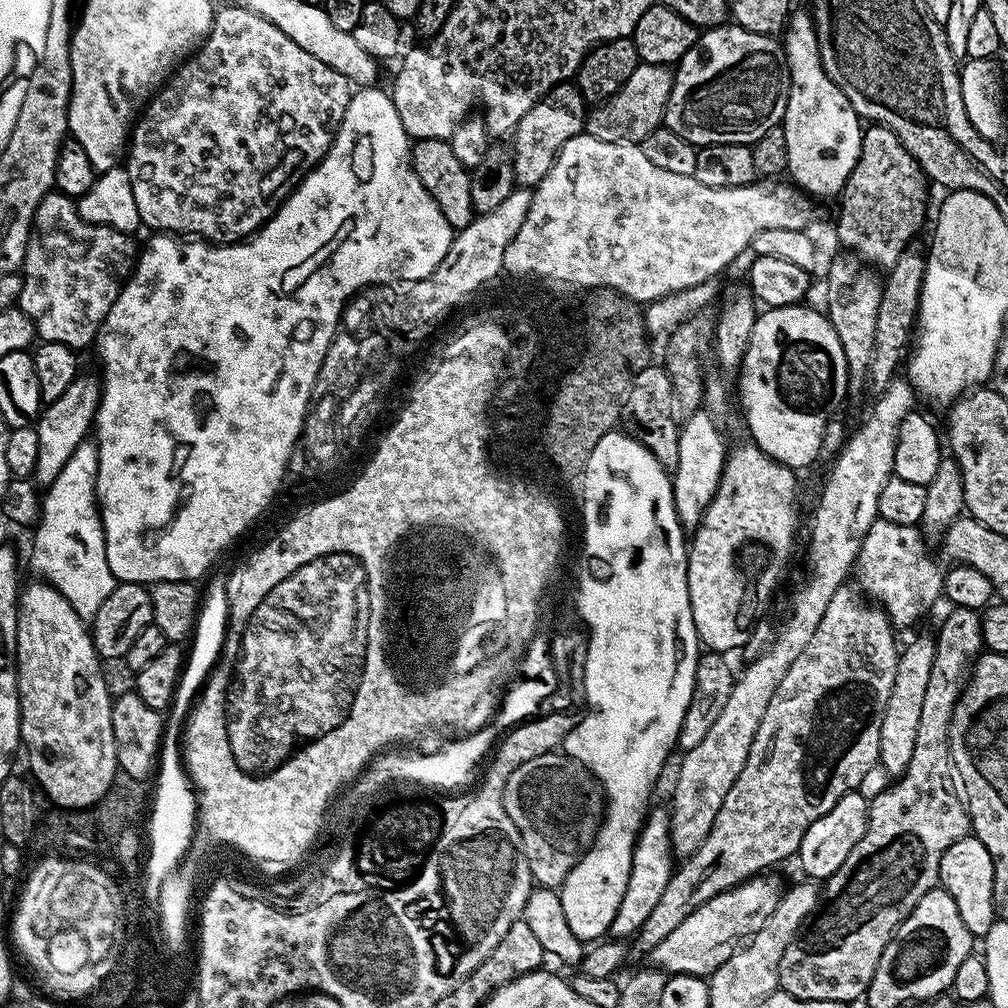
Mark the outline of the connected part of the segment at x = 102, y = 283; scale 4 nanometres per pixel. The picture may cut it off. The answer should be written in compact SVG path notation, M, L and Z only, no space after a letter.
M55 190L48 192L43 198L42 202L38 206L38 210L34 214L32 219L32 237L28 239L28 245L26 246L26 254L24 255L24 262L22 265L22 275L24 281L22 282L22 294L20 295L20 302L18 307L32 319L32 324L36 328L36 336L45 344L61 344L67 348L73 350L81 350L93 343L96 338L97 332L100 331L102 325L104 325L104 319L106 314L110 314L110 306L114 306L114 302L118 298L120 291L124 289L125 284L128 283L128 277L132 275L136 261L138 259L138 247L132 241L133 237L126 232L119 232L114 230L110 226L98 226L97 224L91 224L86 222L78 214L76 209L76 200L71 196L62 194Z

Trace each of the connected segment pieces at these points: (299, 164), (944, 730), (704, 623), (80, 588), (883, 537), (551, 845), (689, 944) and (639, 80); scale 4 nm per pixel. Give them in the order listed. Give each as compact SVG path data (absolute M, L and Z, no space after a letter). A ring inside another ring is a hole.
M229 6L221 12L219 9L213 15L212 32L208 39L195 54L179 65L175 75L149 99L132 129L130 147L126 152L126 167L130 174L130 186L134 186L134 203L138 206L141 225L145 229L153 228L151 231L156 234L179 234L184 238L199 238L215 245L243 242L249 236L256 235L301 180L324 159L332 145L333 136L340 129L346 106L352 101L353 91L353 85L342 74L338 74L338 70L330 70L326 62L318 62L314 54L306 54L306 50L290 42L290 38L286 38L286 34L282 34L274 22L266 22L266 18L245 8Z
M953 607L951 611L952 613L940 624L940 633L935 633L934 636L936 641L934 670L930 670L930 683L926 685L926 699L922 701L922 714L918 721L918 738L914 741L914 754L910 757L910 766L906 766L904 773L895 782L889 783L888 788L882 790L882 794L878 794L870 801L868 805L868 828L862 834L862 838L858 838L858 846L854 846L854 850L850 850L850 855L846 858L846 862L842 862L842 866L838 866L835 874L830 879L823 881L822 892L827 899L804 921L803 928L792 939L790 946L786 946L786 954L782 954L779 987L783 991L789 992L794 998L802 998L803 1000L838 1000L841 1002L856 1000L859 996L861 999L867 993L870 982L874 978L874 970L878 970L878 958L882 958L882 950L886 950L890 938L896 933L897 926L911 914L914 906L918 906L918 902L928 891L937 887L940 878L942 854L946 854L946 850L950 850L950 846L954 846L954 842L958 842L964 836L969 835L968 809L961 793L958 791L957 781L954 779L952 757L948 750L948 731L952 721L952 711L956 701L960 699L960 693L963 692L965 684L968 683L970 666L975 664L977 656L981 655L984 648L984 639L982 638L982 626L980 625L981 613L977 609Z
M745 442L727 453L716 497L694 529L688 549L688 593L696 636L707 651L732 654L748 640L787 566L798 528L796 476L793 469L770 458L757 444Z
M84 441L74 450L74 454L66 462L65 469L55 479L40 506L40 517L35 527L36 537L32 540L32 568L45 584L54 586L70 606L80 615L81 620L90 622L94 614L98 614L102 602L106 602L110 590L118 583L115 574L110 570L110 562L106 562L106 546L104 545L104 526L101 522L99 505L96 502L97 450L95 443Z
M878 518L870 526L856 558L854 572L857 577L860 575L859 587L862 592L864 587L863 595L873 596L877 600L873 601L888 617L893 629L910 627L923 608L941 599L945 569L932 561L924 542L926 536L917 525L898 526L898 522Z
M563 751L538 754L538 758L523 762L511 771L503 786L503 806L506 807L506 814L510 814L512 826L522 838L530 874L539 885L533 887L526 898L522 919L551 959L553 956L564 964L579 965L583 961L586 944L577 938L574 930L570 930L557 889L580 857L592 847L596 831L600 829L606 811L600 781L577 760L565 756ZM540 884L544 888L540 888Z
M774 872L753 876L722 894L710 898L682 926L677 926L667 938L662 938L650 953L650 964L665 974L711 977L712 973L734 955L742 941L757 933L774 912L784 893L783 879ZM768 879L772 884L768 884Z
M639 63L634 74L608 100L597 103L589 111L586 121L587 135L602 138L602 142L639 144L664 122L664 111L670 98L672 78L671 67L663 64Z

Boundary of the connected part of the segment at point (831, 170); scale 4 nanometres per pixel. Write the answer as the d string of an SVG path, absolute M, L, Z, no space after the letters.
M807 11L798 12L789 19L782 40L791 72L788 105L782 121L788 159L786 172L792 175L791 183L809 197L835 197L843 193L844 183L858 162L862 120L840 87L824 73L811 15Z

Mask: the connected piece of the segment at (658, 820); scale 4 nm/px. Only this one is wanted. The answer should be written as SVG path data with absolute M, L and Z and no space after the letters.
M667 807L655 808L647 813L644 827L640 829L640 835L636 838L630 862L630 882L626 882L626 894L622 894L622 902L618 902L618 914L614 914L607 931L607 935L613 940L624 942L635 937L642 922L650 918L655 904L661 900L662 893L666 890L666 882L670 882L674 871L672 841L668 838L670 812Z

